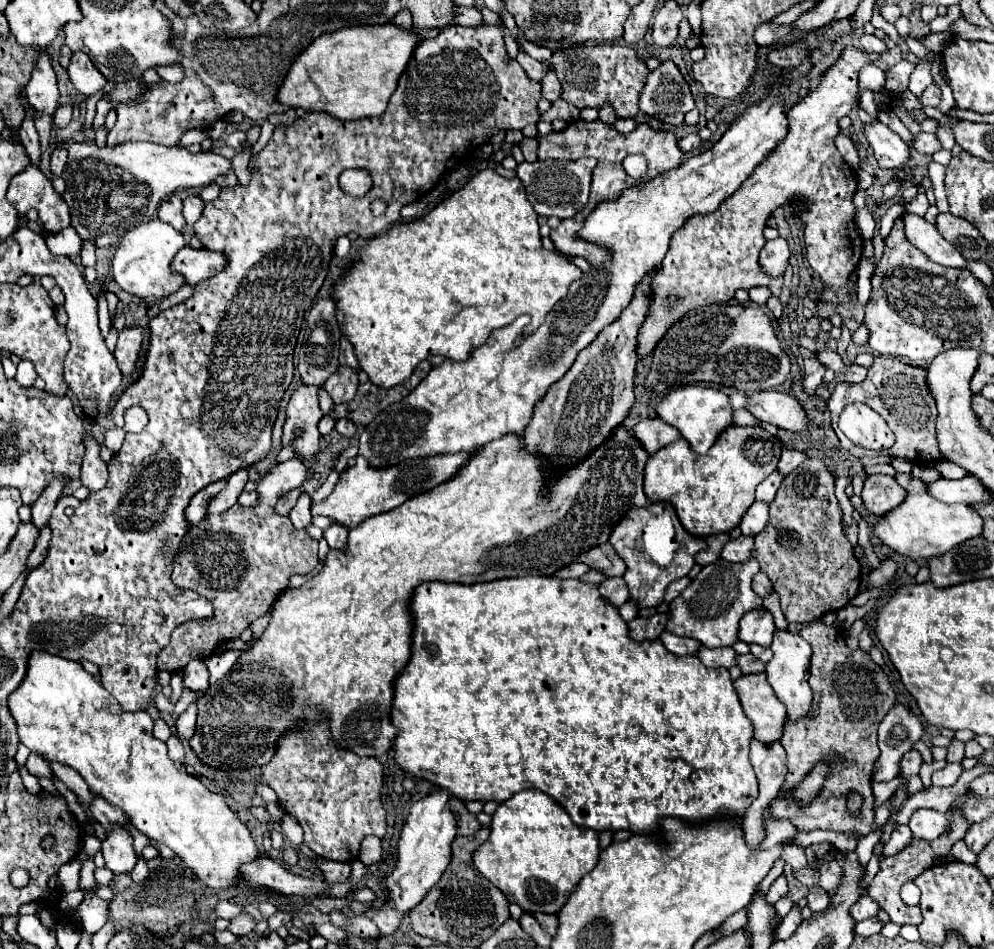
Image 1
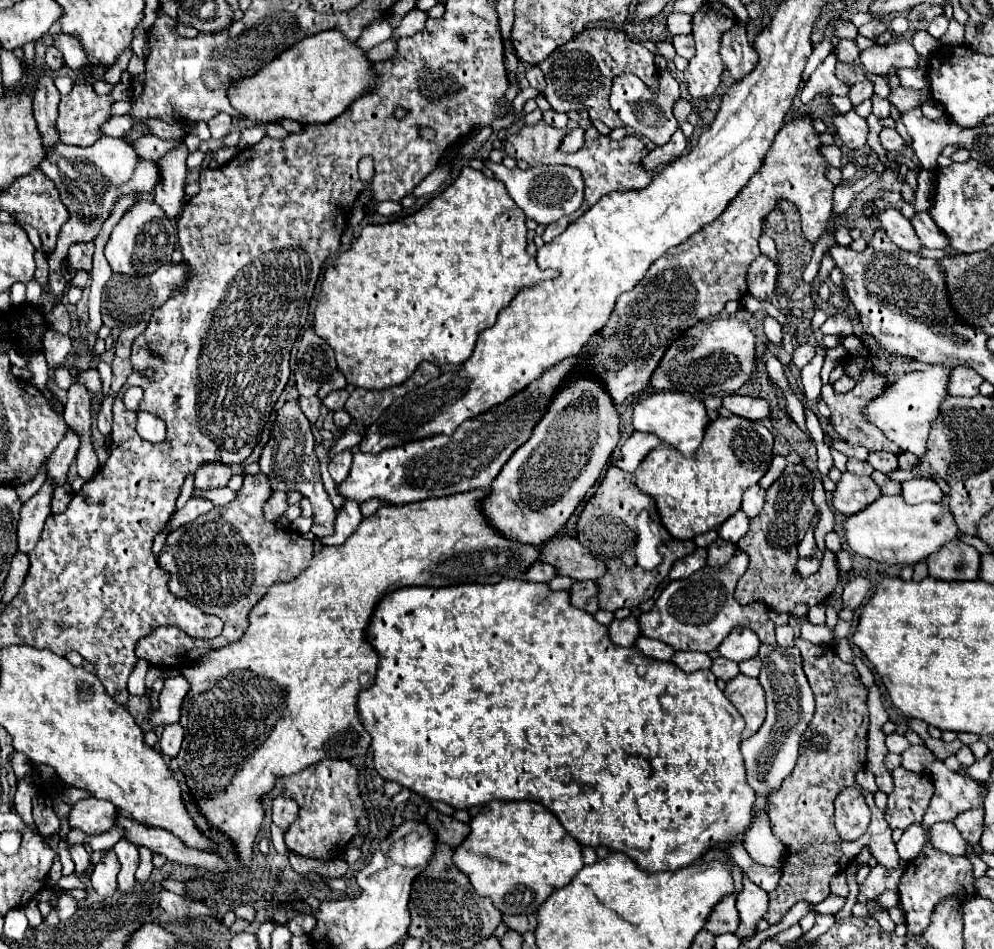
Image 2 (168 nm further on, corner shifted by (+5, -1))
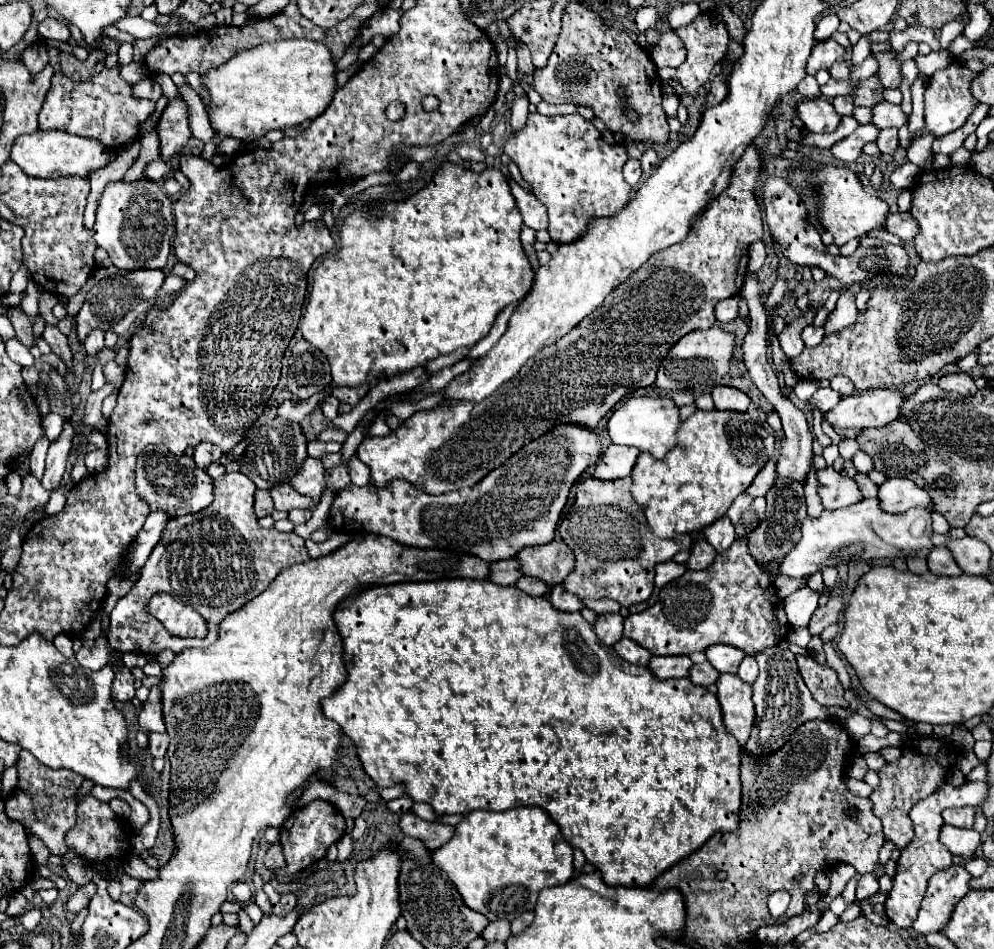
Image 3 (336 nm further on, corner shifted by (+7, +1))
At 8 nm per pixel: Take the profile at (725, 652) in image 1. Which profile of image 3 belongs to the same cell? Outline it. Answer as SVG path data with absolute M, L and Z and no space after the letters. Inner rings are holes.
M651 657L647 669L657 677L657 679L681 679L687 677L689 667L691 667L689 657Z

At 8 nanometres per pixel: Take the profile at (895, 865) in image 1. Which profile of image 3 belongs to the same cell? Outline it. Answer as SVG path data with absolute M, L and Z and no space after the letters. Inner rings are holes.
M867 873L867 875L861 875L859 883L857 883L857 901L863 901L867 897L871 897L873 893L879 891L879 881L875 875Z

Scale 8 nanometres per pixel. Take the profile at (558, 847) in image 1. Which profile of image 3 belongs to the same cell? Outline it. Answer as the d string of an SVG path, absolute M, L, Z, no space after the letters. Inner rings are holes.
M539 807L471 811L455 825L451 841L435 849L431 859L455 883L463 903L489 921L517 919L535 907L543 887L563 885L573 875L573 849Z

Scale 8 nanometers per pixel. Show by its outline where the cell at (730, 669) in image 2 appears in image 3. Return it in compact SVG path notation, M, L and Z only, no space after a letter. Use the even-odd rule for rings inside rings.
M701 663L701 665L693 665L691 669L689 669L689 675L687 675L687 679L691 679L691 683L695 683L695 685L701 685L701 687L709 687L709 685L713 685L715 681L717 681L717 677L719 677L719 673L711 667L711 663Z

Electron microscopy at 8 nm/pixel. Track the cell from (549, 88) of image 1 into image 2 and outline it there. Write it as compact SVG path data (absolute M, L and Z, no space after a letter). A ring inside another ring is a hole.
M531 67L529 73L527 73L527 81L531 87L535 87L539 93L543 93L545 89L545 79L543 79L543 73L539 67Z

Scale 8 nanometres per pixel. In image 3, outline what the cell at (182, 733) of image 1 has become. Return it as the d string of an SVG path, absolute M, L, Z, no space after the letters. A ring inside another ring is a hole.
M149 733L149 753L151 757L165 757L167 745L169 745L169 735L167 733Z

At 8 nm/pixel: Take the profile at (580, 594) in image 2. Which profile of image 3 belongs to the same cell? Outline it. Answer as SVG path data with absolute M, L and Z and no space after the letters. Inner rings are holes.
M555 585L555 587L551 589L551 593L549 593L547 599L549 599L549 603L551 603L555 609L559 609L559 611L579 611L579 609L585 607L579 597L567 593L561 585Z

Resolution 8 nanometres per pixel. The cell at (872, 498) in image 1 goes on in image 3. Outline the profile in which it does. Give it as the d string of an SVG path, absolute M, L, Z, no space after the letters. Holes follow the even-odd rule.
M833 467L817 471L817 481L819 481L817 493L825 509L841 509L863 499L855 481L837 473Z

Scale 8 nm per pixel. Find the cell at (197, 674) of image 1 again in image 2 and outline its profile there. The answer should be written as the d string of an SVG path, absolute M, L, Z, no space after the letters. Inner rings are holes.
M169 677L165 679L165 687L159 693L159 709L151 715L151 725L169 725L179 721L181 713L181 701L185 699L185 691L189 691L189 681L181 677Z

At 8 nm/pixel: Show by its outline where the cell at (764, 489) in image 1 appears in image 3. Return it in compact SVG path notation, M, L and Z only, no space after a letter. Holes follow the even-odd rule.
M747 493L739 495L727 511L735 527L735 535L747 539L747 535L763 521L765 515L765 497L749 497Z

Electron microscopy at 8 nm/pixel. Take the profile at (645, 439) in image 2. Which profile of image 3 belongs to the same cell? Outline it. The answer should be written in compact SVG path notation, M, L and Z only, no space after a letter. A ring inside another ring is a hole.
M609 445L601 457L599 463L593 467L591 477L613 481L619 477L631 475L631 469L635 465L635 459L639 457L639 451L635 447L621 447L621 445Z

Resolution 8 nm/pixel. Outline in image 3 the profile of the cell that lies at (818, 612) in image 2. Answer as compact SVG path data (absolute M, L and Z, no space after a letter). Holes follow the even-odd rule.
M829 597L829 603L825 607L817 607L817 611L813 613L813 617L811 617L809 625L807 625L811 637L819 635L825 627L837 623L841 611L843 611L843 601L839 597Z

